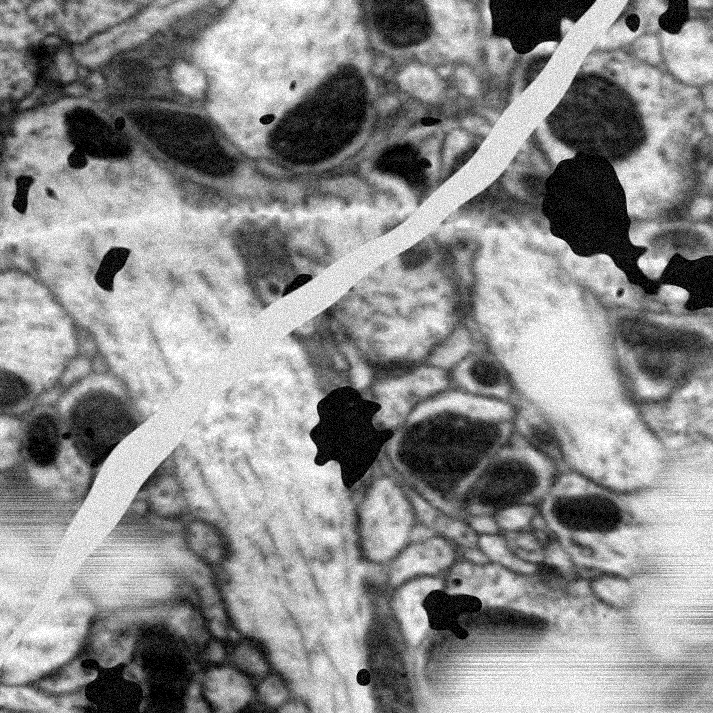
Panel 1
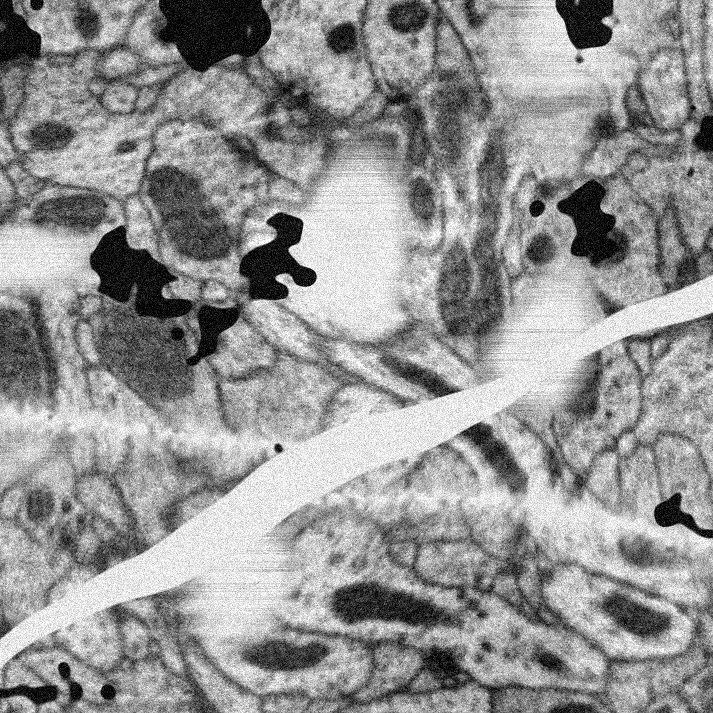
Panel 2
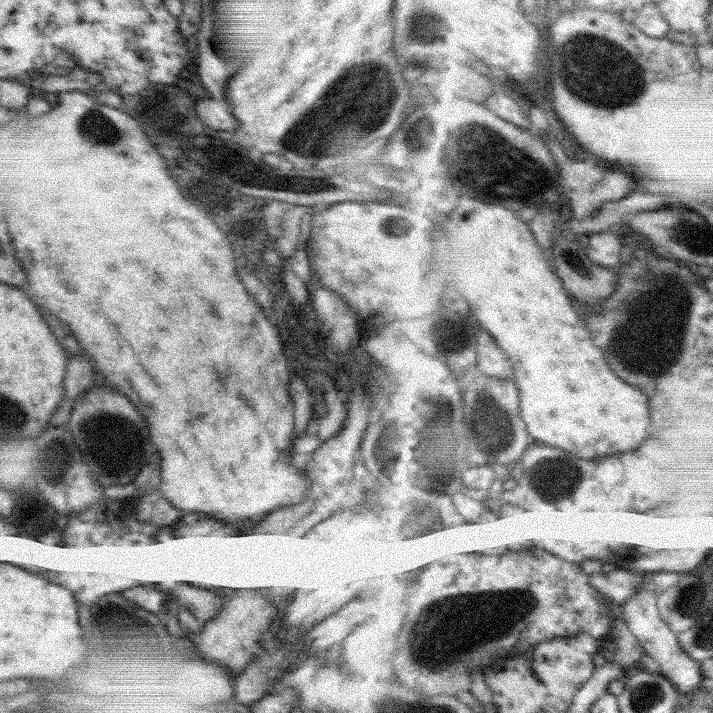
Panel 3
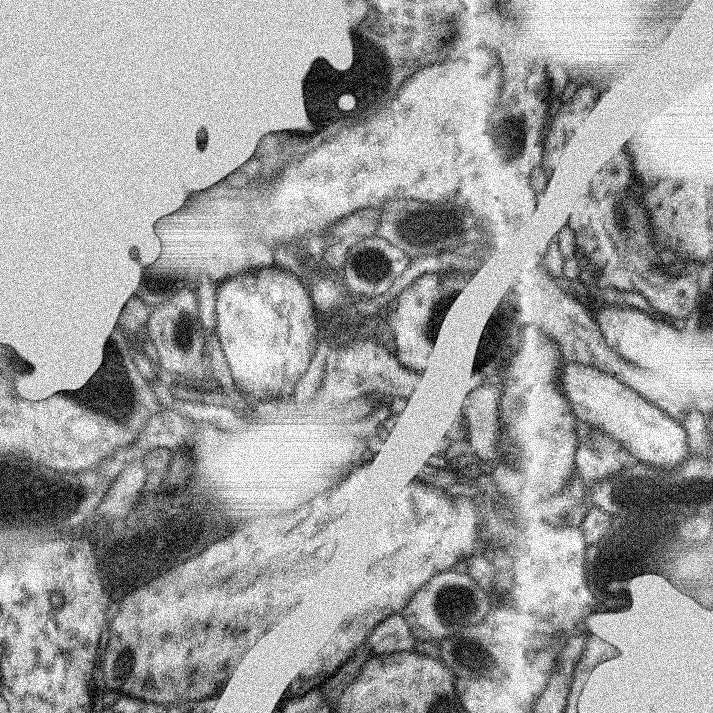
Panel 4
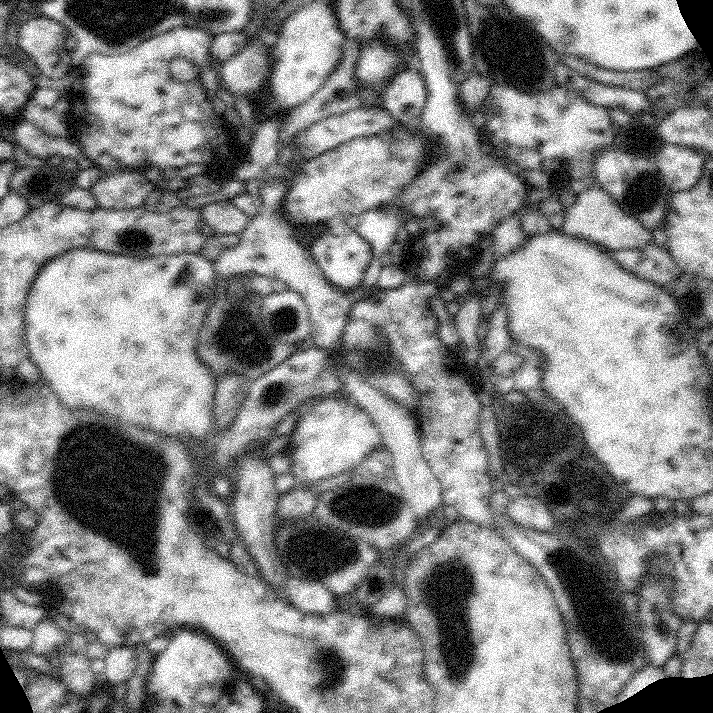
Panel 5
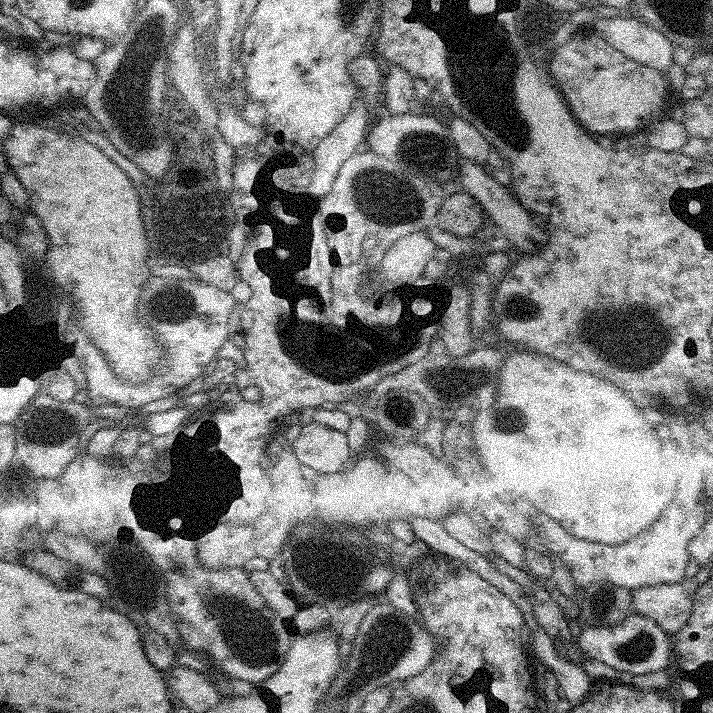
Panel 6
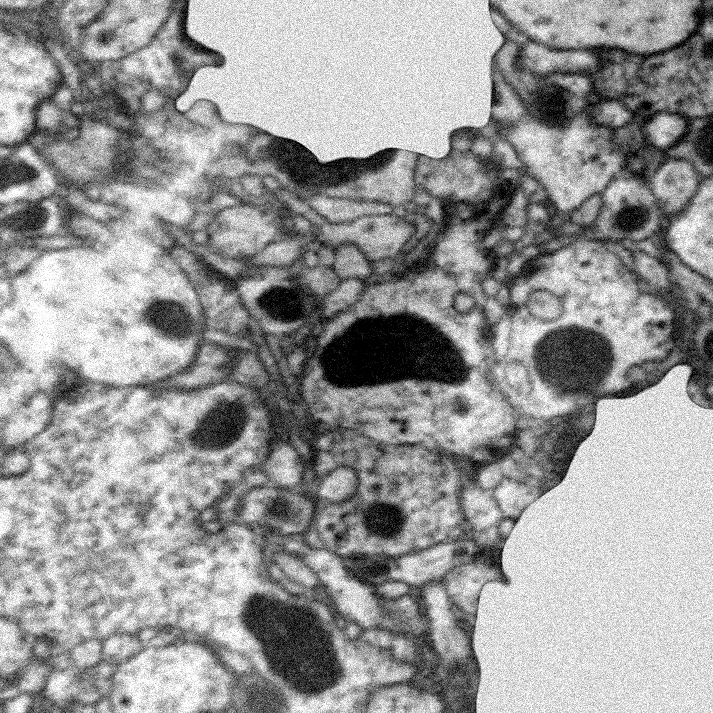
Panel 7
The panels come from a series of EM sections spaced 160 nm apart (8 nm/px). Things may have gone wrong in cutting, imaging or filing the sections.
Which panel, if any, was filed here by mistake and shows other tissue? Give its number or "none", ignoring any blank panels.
2

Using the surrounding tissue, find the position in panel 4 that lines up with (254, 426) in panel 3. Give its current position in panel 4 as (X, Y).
(433, 487)

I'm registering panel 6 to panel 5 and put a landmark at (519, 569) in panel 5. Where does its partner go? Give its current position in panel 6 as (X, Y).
(264, 101)

